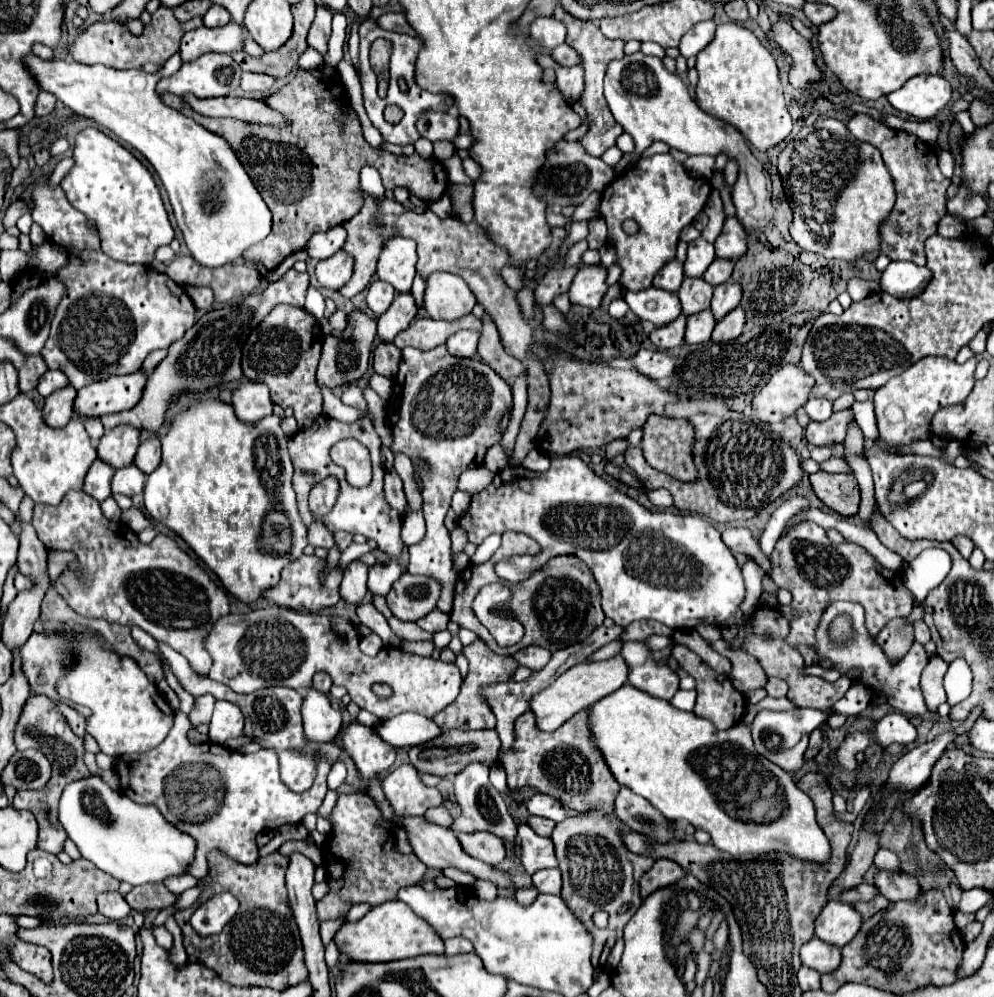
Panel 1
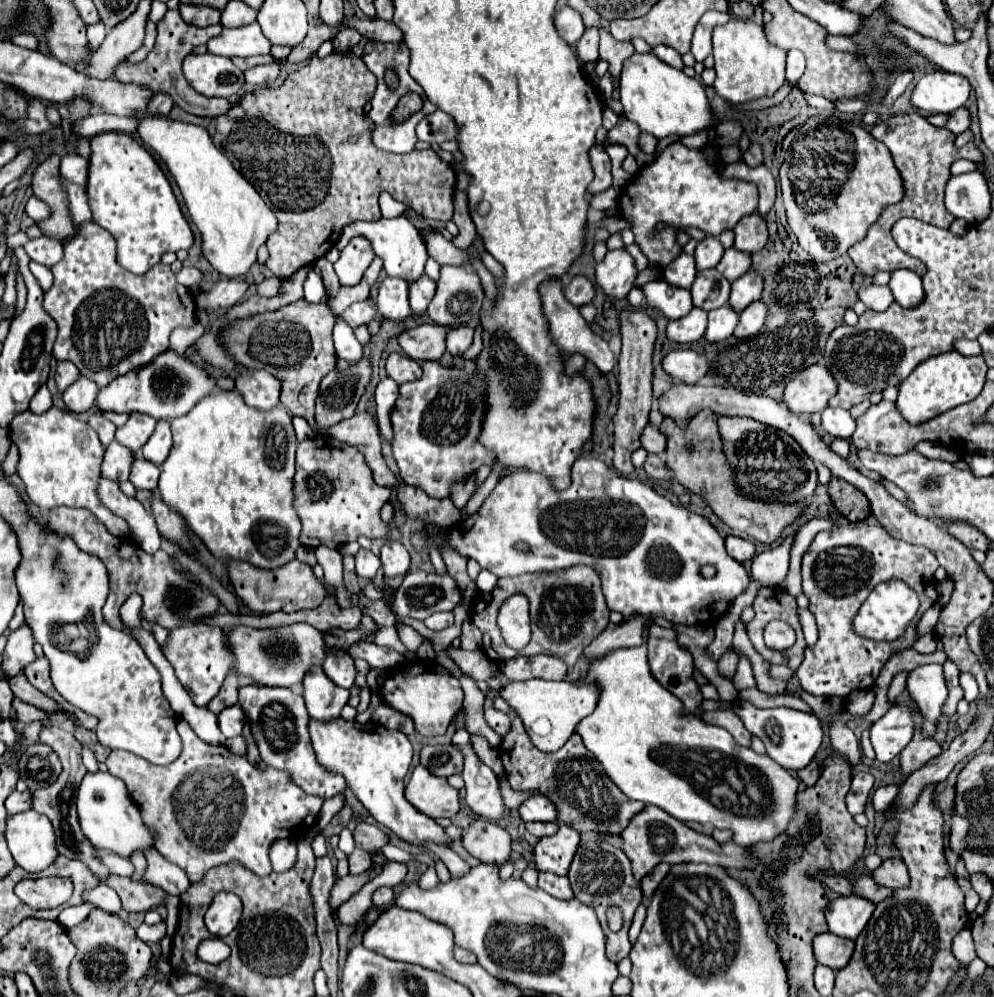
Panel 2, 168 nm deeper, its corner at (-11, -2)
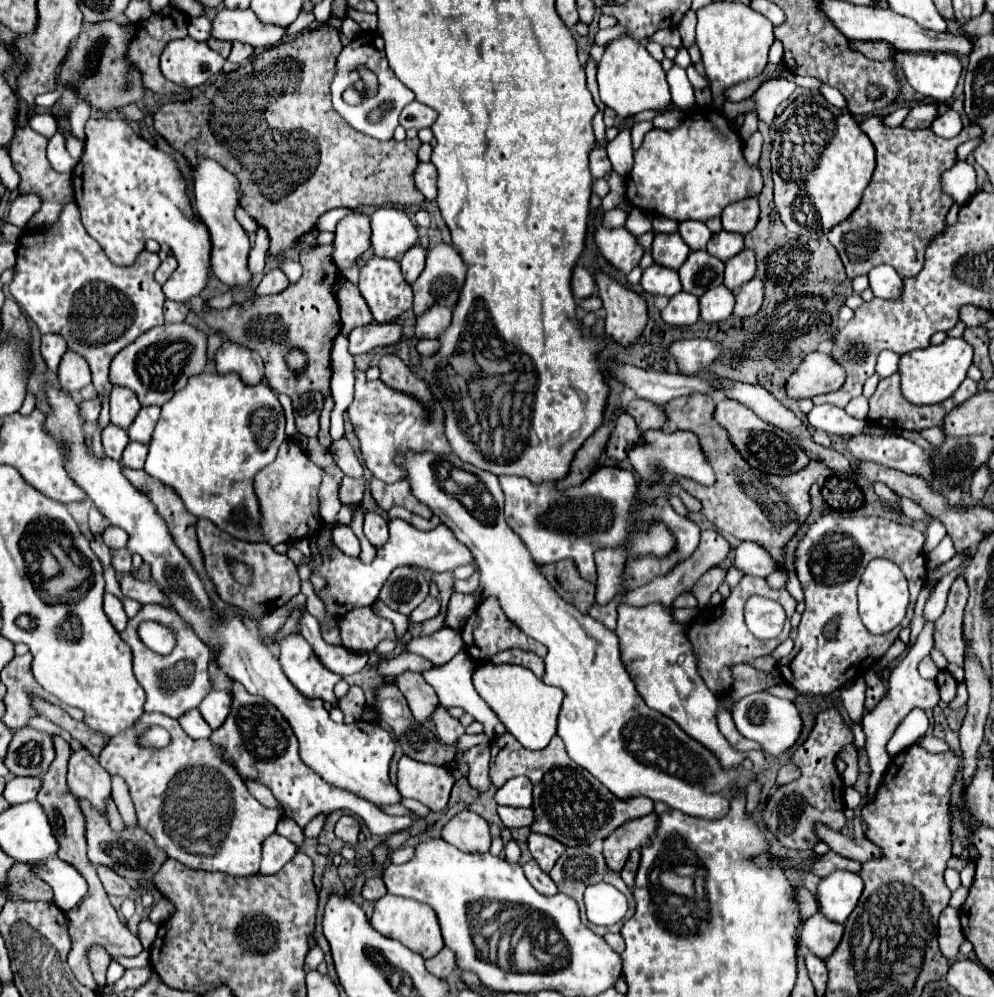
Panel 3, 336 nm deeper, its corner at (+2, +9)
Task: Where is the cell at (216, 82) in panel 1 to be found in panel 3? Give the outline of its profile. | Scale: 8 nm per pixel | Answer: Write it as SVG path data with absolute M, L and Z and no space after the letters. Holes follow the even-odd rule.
M190 37L170 41L160 55L162 75L188 89L200 87L208 79L220 75L224 63L226 59L212 51L208 43L200 43Z

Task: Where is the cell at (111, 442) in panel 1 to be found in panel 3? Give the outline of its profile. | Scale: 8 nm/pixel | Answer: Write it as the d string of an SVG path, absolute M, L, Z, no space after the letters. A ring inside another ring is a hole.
M114 387L110 395L110 423L128 429L140 411L140 403L130 389Z

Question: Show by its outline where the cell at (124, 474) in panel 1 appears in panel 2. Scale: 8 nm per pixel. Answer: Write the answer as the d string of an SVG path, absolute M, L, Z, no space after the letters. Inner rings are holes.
M139 456L133 462L129 480L133 482L133 486L137 490L155 490L157 488L157 480L159 480L159 466Z

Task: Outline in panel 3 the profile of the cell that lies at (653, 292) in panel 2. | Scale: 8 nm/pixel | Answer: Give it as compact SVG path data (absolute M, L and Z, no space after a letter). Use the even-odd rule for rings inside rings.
M652 265L652 267L644 269L640 285L650 295L672 297L672 295L676 295L676 293L682 291L678 273L672 271L672 269L668 269L668 267L660 267L660 265Z

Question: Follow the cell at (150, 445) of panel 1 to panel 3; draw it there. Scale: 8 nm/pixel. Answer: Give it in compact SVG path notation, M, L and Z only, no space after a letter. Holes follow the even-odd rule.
M142 407L138 417L134 419L132 427L128 429L130 441L138 441L138 443L148 445L152 439L158 417L160 417L160 407Z

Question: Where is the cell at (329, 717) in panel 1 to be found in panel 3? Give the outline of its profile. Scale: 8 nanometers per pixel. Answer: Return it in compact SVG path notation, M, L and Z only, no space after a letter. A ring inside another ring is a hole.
M288 635L280 641L280 665L290 683L308 699L322 699L336 705L336 697L332 693L334 685L342 679L328 671L312 647L302 635Z

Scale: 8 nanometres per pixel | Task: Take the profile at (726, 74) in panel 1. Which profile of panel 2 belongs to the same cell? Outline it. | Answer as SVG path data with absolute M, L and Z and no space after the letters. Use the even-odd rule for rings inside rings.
M731 18L727 24L713 30L713 56L715 56L715 92L731 104L743 104L753 98L775 94L785 82L785 56L787 52L771 44L763 26L753 20Z

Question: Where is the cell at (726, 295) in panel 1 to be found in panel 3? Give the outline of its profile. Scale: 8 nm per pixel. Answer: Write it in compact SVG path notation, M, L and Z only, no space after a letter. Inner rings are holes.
M750 249L740 251L740 255L732 257L726 261L726 271L724 271L724 285L730 291L738 291L744 283L748 283L756 273L756 259Z

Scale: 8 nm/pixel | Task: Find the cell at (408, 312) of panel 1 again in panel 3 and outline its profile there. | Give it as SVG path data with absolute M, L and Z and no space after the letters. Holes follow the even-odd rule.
M414 245L412 249L408 249L404 253L400 263L402 263L402 275L404 275L406 283L412 285L420 277L420 273L424 271L424 257L426 257L426 249L422 249L418 245Z

